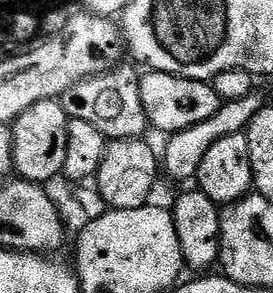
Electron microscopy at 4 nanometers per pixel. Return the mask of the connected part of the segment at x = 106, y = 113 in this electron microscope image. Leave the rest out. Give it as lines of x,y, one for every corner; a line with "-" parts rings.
127,68
121,69
120,72
111,71
78,80
72,88
67,89
61,97
64,110
72,120
90,122
91,125
97,126
97,130
101,130
101,134
105,134
108,141
138,140
146,137
149,125
136,74
134,76

